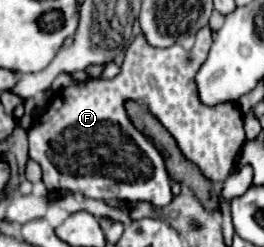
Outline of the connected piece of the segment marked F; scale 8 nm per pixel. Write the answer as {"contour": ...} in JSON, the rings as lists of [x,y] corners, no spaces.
{"contour":[[[203,28],[197,33],[197,43],[190,50],[182,49],[179,44],[168,49],[156,49],[150,47],[142,35],[138,35],[126,49],[126,57],[122,63],[122,71],[112,81],[92,79],[88,83],[72,83],[70,87],[62,89],[58,93],[60,103],[54,105],[54,97],[50,99],[50,105],[44,109],[44,113],[34,121],[34,125],[28,129],[28,145],[30,145],[30,159],[40,163],[42,167],[42,181],[46,185],[48,193],[66,195],[66,193],[82,193],[84,197],[102,199],[102,201],[148,201],[156,207],[164,207],[170,203],[170,177],[160,161],[154,161],[154,147],[146,141],[142,133],[138,133],[136,127],[132,127],[124,101],[148,101],[148,109],[160,119],[160,123],[174,135],[178,147],[183,155],[193,163],[210,181],[220,183],[226,179],[226,175],[232,171],[234,165],[234,153],[238,147],[246,141],[244,127],[242,127],[242,113],[238,105],[216,105],[206,107],[200,105],[196,97],[196,85],[192,85],[196,69],[204,63],[204,57],[208,55],[212,45],[212,31]]]}

